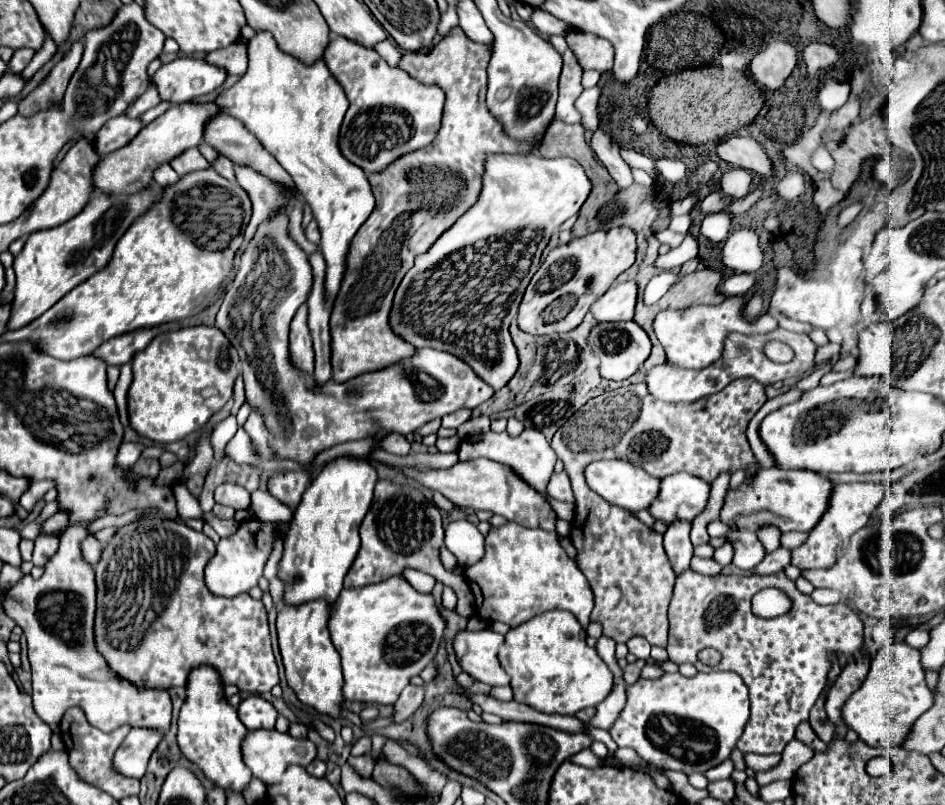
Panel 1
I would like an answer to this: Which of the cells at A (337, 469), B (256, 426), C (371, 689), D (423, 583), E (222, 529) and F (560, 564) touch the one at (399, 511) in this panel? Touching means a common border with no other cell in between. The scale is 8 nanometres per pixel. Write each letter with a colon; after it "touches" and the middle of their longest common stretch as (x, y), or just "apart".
A: touches (359, 535)
B: apart
C: touches (374, 582)
D: touches (420, 571)
E: apart
F: touches (471, 592)

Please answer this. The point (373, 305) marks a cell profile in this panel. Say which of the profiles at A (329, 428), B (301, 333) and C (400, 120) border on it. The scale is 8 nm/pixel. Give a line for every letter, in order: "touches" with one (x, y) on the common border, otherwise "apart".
A: touches (374, 370)
B: apart
C: touches (440, 124)

